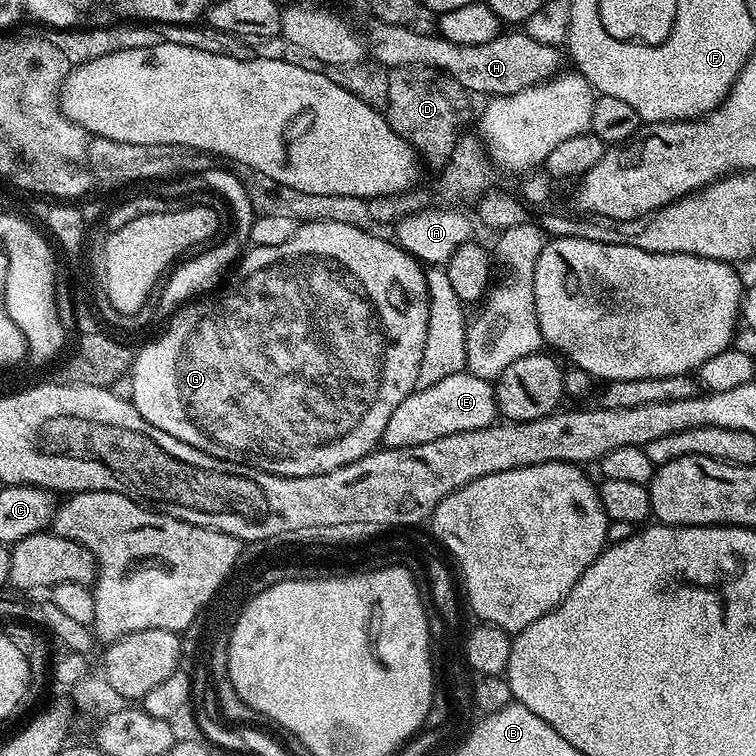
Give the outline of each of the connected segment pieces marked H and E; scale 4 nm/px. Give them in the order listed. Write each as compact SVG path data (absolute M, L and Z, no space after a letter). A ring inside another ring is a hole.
M373 19L366 33L366 48L371 59L388 70L398 66L422 66L437 68L439 72L450 74L469 93L476 92L483 98L493 96L509 96L518 90L524 90L544 80L550 80L561 71L560 48L546 46L542 42L534 42L523 30L504 30L500 35L490 38L490 42L482 42L482 46L462 46L458 42L450 42L446 37L427 32L418 34L407 24L384 24Z
M467 370L460 371L442 379L434 386L412 392L390 414L390 422L386 422L386 430L382 441L384 448L413 448L426 442L434 442L438 438L446 438L446 434L458 434L466 430L488 428L497 423L496 390L491 380L483 380Z

